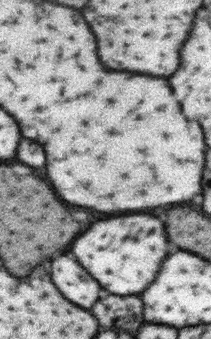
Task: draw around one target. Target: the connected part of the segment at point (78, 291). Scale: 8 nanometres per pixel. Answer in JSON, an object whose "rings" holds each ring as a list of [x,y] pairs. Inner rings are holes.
{"rings":[[[60,256],[52,260],[50,274],[54,274],[54,282],[58,282],[58,290],[70,298],[76,306],[90,308],[100,294],[100,286],[90,274],[86,274],[74,260]]]}

